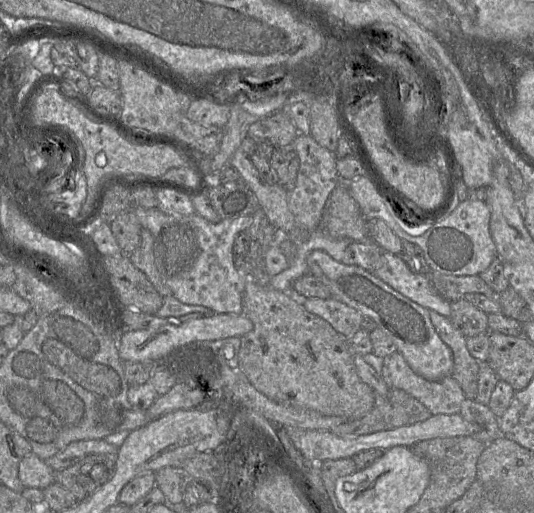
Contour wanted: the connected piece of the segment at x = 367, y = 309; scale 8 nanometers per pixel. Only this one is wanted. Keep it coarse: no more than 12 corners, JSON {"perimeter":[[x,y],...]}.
{"perimeter":[[322,250],[308,272],[375,321],[417,375],[452,375],[430,310]]}

